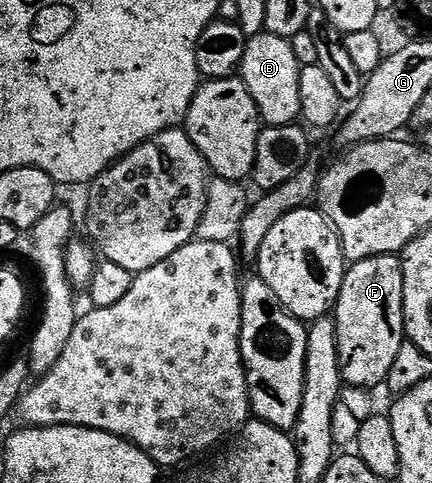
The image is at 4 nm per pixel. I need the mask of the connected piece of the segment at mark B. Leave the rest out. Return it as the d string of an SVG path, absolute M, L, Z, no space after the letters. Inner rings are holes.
M262 33L246 42L239 78L245 82L257 106L257 112L270 127L288 127L301 119L300 77L302 66L297 63L290 40Z

